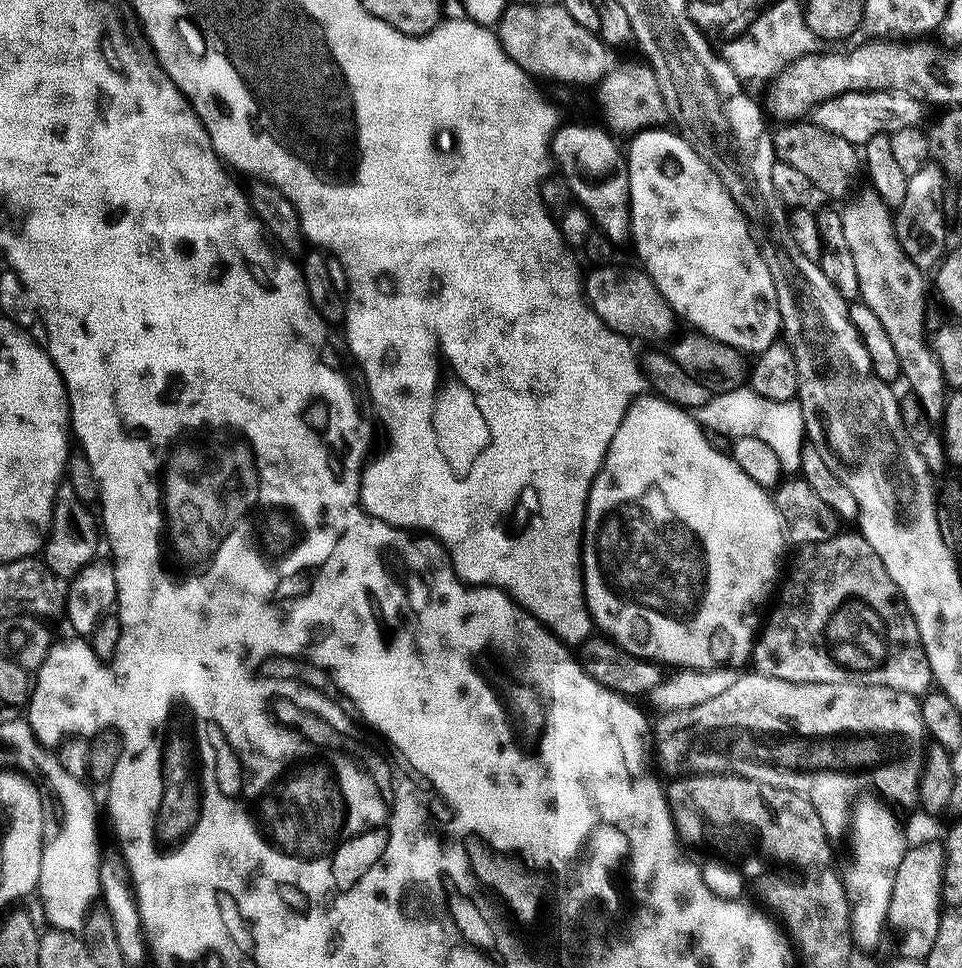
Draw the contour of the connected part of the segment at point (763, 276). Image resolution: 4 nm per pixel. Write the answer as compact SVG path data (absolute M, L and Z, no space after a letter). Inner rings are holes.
M664 131L638 132L631 137L629 144L632 145L626 148L628 205L632 211L631 247L636 247L643 271L681 321L689 320L693 329L702 330L704 335L726 342L728 346L736 346L745 354L764 352L777 343L782 332L781 320L774 278L767 263L760 258L752 264L752 254L759 255L760 247L748 219L701 153L683 135Z

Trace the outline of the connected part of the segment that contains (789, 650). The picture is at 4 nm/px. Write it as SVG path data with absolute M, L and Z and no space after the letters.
M852 532L805 544L799 549L800 553L789 568L787 565L786 575L779 585L776 609L763 621L762 631L752 649L751 663L756 663L753 664L755 671L786 682L873 684L923 697L934 681L918 626L900 597L898 586L894 586L890 574L886 574L882 558L874 554L874 546L870 546L864 536Z

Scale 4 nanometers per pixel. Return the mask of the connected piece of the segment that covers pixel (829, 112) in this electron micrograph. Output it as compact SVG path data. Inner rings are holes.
M847 92L817 104L810 113L811 123L853 146L863 146L870 138L914 128L926 111L921 101L901 92Z

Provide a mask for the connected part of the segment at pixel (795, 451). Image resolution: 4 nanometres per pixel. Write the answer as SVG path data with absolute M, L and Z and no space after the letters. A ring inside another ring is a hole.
M741 386L729 392L709 395L708 401L698 409L698 423L709 433L717 432L720 436L728 436L727 438L758 438L766 442L770 450L774 450L785 473L799 473L800 454L806 440L799 399L774 402L770 398L759 396L751 386Z

